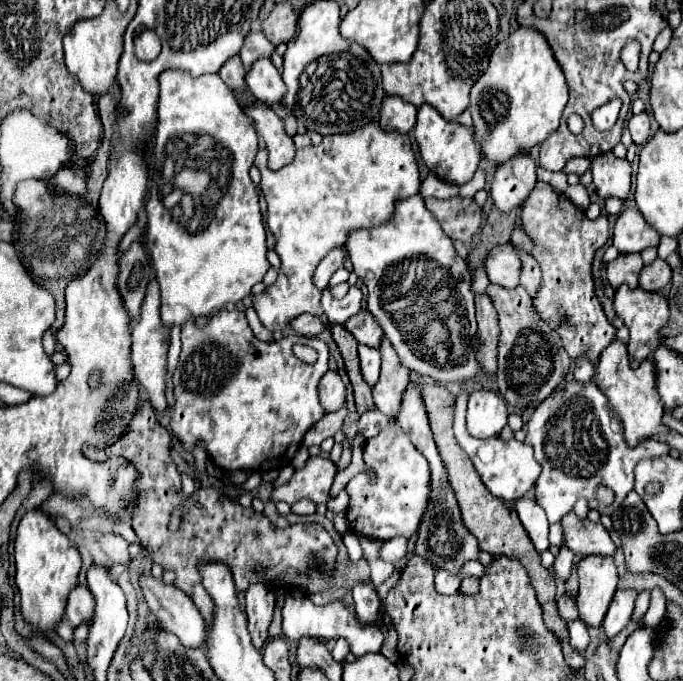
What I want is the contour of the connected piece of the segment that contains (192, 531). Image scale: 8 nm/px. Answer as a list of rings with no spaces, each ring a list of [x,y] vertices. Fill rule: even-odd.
[[[146,399],[138,401],[136,413],[118,441],[110,445],[90,445],[86,447],[86,455],[94,461],[122,457],[138,469],[136,499],[130,507],[132,529],[136,531],[142,549],[150,553],[152,561],[176,573],[174,585],[196,603],[206,623],[212,621],[212,599],[208,599],[208,593],[200,583],[198,563],[202,559],[226,563],[234,573],[236,591],[246,591],[248,585],[256,581],[268,583],[268,587],[276,585],[278,589],[300,587],[308,593],[326,589],[326,579],[334,573],[334,557],[338,551],[328,531],[316,523],[298,523],[288,525],[286,529],[272,529],[268,517],[234,503],[228,495],[216,489],[198,489],[192,499],[184,499],[180,473],[170,457],[170,433],[158,423],[156,413]],[[178,503],[184,503],[180,529],[168,531],[170,513]],[[312,553],[322,559],[320,565],[310,559]]]

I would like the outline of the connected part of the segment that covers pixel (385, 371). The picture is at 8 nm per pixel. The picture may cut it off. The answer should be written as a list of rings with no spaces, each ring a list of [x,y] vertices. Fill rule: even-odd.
[[[386,337],[382,339],[380,353],[384,355],[384,363],[382,363],[380,381],[372,389],[374,391],[374,403],[376,403],[376,409],[380,409],[384,415],[396,417],[400,413],[402,395],[410,383],[410,379],[408,379],[410,369],[402,365],[396,349],[388,343]]]

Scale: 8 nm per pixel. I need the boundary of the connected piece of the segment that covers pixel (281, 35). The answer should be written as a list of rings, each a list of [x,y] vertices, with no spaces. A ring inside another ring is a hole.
[[[282,1],[262,21],[262,29],[264,29],[266,39],[272,45],[278,45],[278,43],[288,43],[294,37],[296,23],[298,23],[298,15],[296,15],[292,3]]]

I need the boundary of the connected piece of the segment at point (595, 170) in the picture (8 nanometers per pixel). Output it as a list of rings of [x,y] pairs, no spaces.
[[[612,153],[598,155],[596,159],[592,159],[592,175],[594,175],[596,193],[602,199],[618,197],[624,201],[630,191],[630,171],[632,169],[626,159],[618,159]]]

